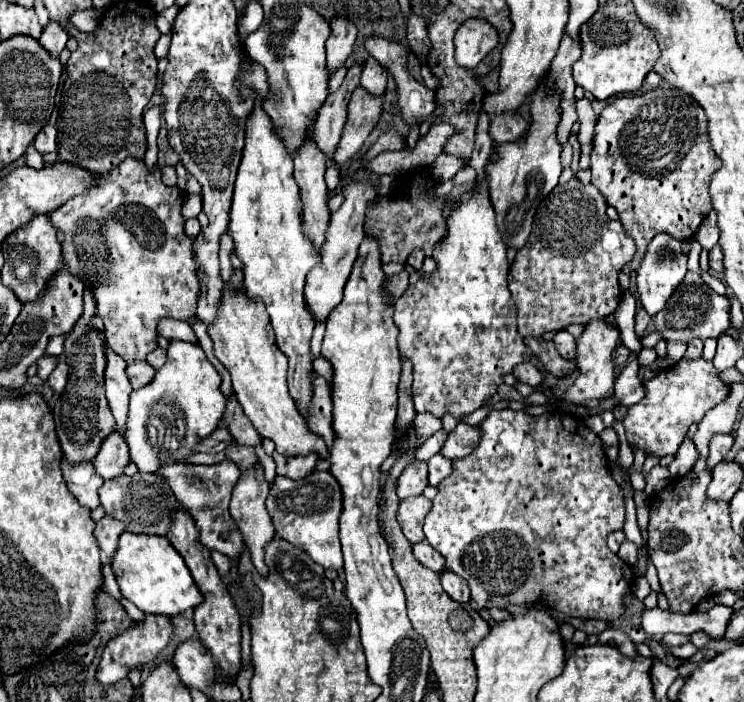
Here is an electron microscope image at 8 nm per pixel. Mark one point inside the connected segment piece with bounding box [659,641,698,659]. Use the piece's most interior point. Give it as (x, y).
(685, 651)

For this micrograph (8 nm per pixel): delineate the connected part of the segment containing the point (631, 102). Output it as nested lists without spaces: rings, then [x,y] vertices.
[[[652,89],[638,97],[618,97],[606,105],[596,121],[592,149],[592,183],[598,187],[608,205],[612,205],[624,227],[624,233],[636,241],[636,255],[624,265],[626,273],[638,269],[650,239],[666,231],[676,239],[690,239],[708,211],[712,209],[708,185],[710,177],[720,169],[720,159],[714,155],[706,129],[706,115],[694,99],[678,89]]]

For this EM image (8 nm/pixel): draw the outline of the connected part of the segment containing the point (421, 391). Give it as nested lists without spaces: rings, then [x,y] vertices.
[[[488,177],[474,181],[472,189],[452,205],[446,237],[434,247],[432,259],[438,265],[436,271],[422,275],[416,285],[408,285],[408,291],[404,291],[402,299],[394,305],[394,323],[400,329],[398,349],[400,357],[410,361],[414,367],[412,397],[416,411],[428,411],[436,417],[452,413],[460,419],[462,415],[482,407],[484,401],[496,393],[504,373],[510,373],[514,365],[532,357],[532,351],[516,331],[516,307],[506,283],[506,245],[496,227],[496,213],[488,195]]]

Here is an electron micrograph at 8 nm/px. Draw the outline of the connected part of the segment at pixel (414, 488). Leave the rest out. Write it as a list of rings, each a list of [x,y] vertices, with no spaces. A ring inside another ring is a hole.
[[[412,461],[402,475],[398,477],[398,485],[396,485],[396,495],[400,499],[408,499],[414,495],[422,495],[424,487],[428,485],[428,471],[426,471],[426,463],[424,461]]]

